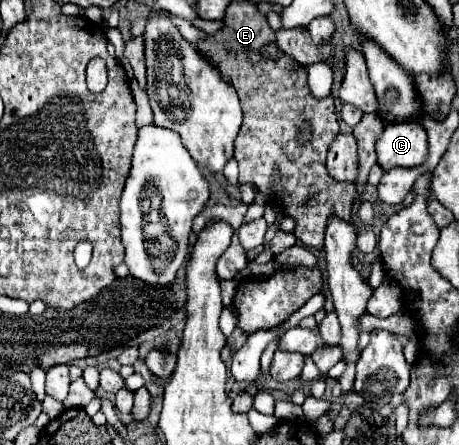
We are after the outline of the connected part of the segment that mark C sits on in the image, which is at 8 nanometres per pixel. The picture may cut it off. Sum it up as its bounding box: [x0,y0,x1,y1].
[378,121,428,171]

